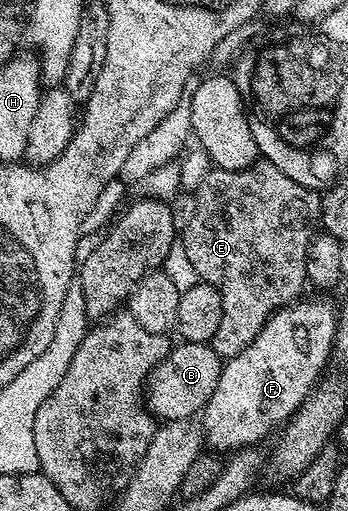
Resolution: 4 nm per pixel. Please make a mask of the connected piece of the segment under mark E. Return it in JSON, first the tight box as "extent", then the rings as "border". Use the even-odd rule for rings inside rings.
{"extent":[180,158,322,358],"border":[[[261,158],[252,167],[235,172],[211,167],[193,196],[194,213],[186,229],[183,232],[181,229],[180,243],[196,269],[199,281],[212,286],[220,294],[222,317],[209,345],[218,356],[229,358],[240,354],[275,312],[295,303],[303,295],[302,287],[308,284],[306,255],[322,215],[322,196],[315,189],[292,182],[284,170],[276,170],[272,162]]]}

